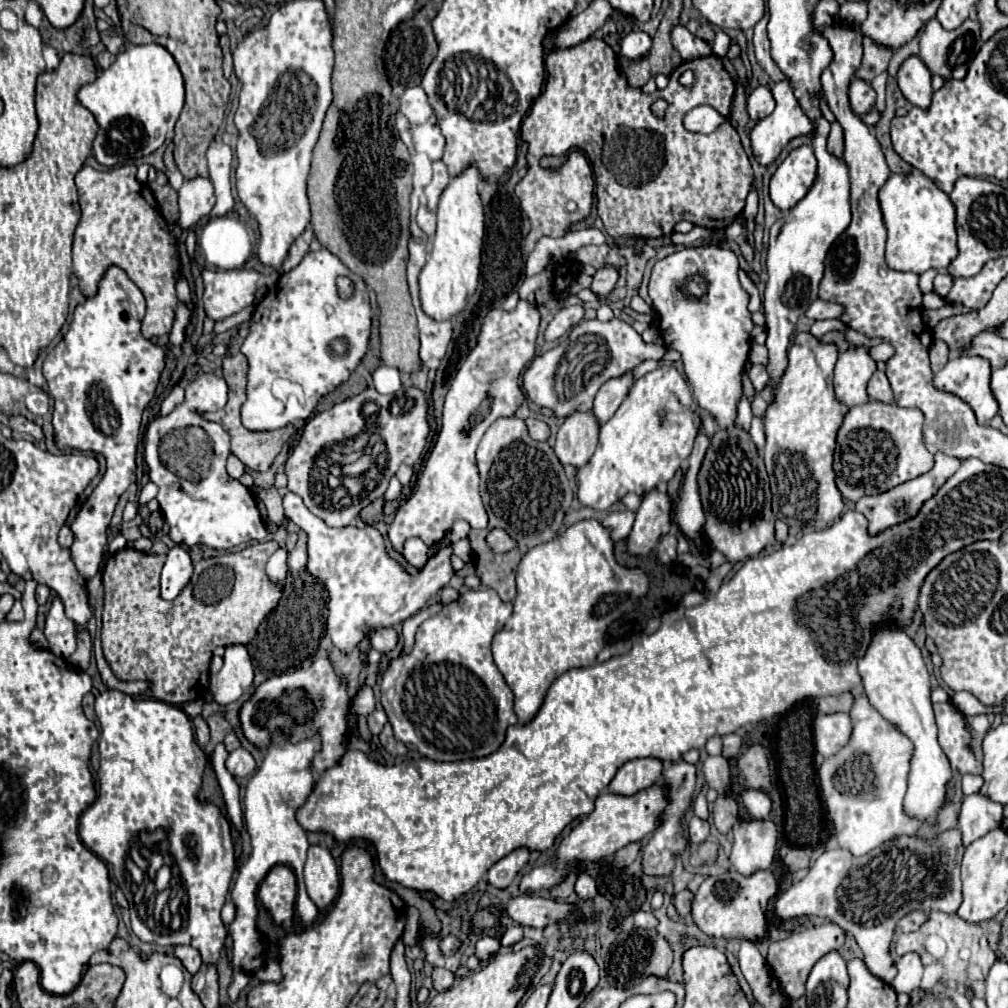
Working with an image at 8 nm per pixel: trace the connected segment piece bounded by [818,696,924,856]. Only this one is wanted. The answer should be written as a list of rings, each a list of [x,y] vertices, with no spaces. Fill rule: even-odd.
[[[868,696],[854,700],[850,720],[852,734],[848,744],[832,758],[824,758],[818,766],[818,778],[838,844],[854,856],[864,856],[882,842],[900,834],[916,834],[924,822],[904,814],[912,742],[908,742],[892,722],[884,722],[884,716],[874,712]]]

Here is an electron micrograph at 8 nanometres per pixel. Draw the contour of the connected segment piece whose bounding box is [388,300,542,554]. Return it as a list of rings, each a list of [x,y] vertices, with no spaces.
[[[520,300],[514,310],[490,308],[484,316],[476,348],[468,352],[446,394],[438,440],[412,488],[410,498],[402,502],[388,526],[388,540],[396,552],[402,554],[408,538],[420,538],[426,546],[434,546],[446,536],[456,520],[466,520],[472,528],[486,528],[488,516],[478,494],[480,480],[474,454],[488,426],[492,426],[498,418],[514,416],[524,402],[518,378],[534,358],[540,320],[542,316],[538,306],[528,300]]]

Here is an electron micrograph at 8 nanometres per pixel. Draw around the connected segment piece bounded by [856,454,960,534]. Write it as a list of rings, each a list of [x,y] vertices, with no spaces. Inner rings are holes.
[[[936,454],[936,464],[930,472],[926,472],[926,474],[922,474],[910,482],[902,482],[900,486],[894,486],[892,490],[886,490],[884,494],[860,498],[860,502],[856,502],[856,510],[860,510],[866,516],[868,532],[880,534],[880,532],[888,530],[888,526],[898,526],[900,522],[906,522],[908,518],[916,518],[916,514],[920,512],[920,506],[924,506],[924,502],[928,502],[928,498],[932,498],[932,494],[936,494],[936,490],[940,490],[940,486],[944,486],[944,482],[958,468],[960,468],[958,458],[952,458],[946,454]]]

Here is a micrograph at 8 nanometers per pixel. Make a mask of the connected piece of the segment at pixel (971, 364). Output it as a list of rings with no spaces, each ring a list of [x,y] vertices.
[[[954,356],[934,376],[934,386],[964,400],[974,410],[976,420],[986,424],[998,412],[998,402],[990,390],[990,374],[990,362],[980,356]]]

